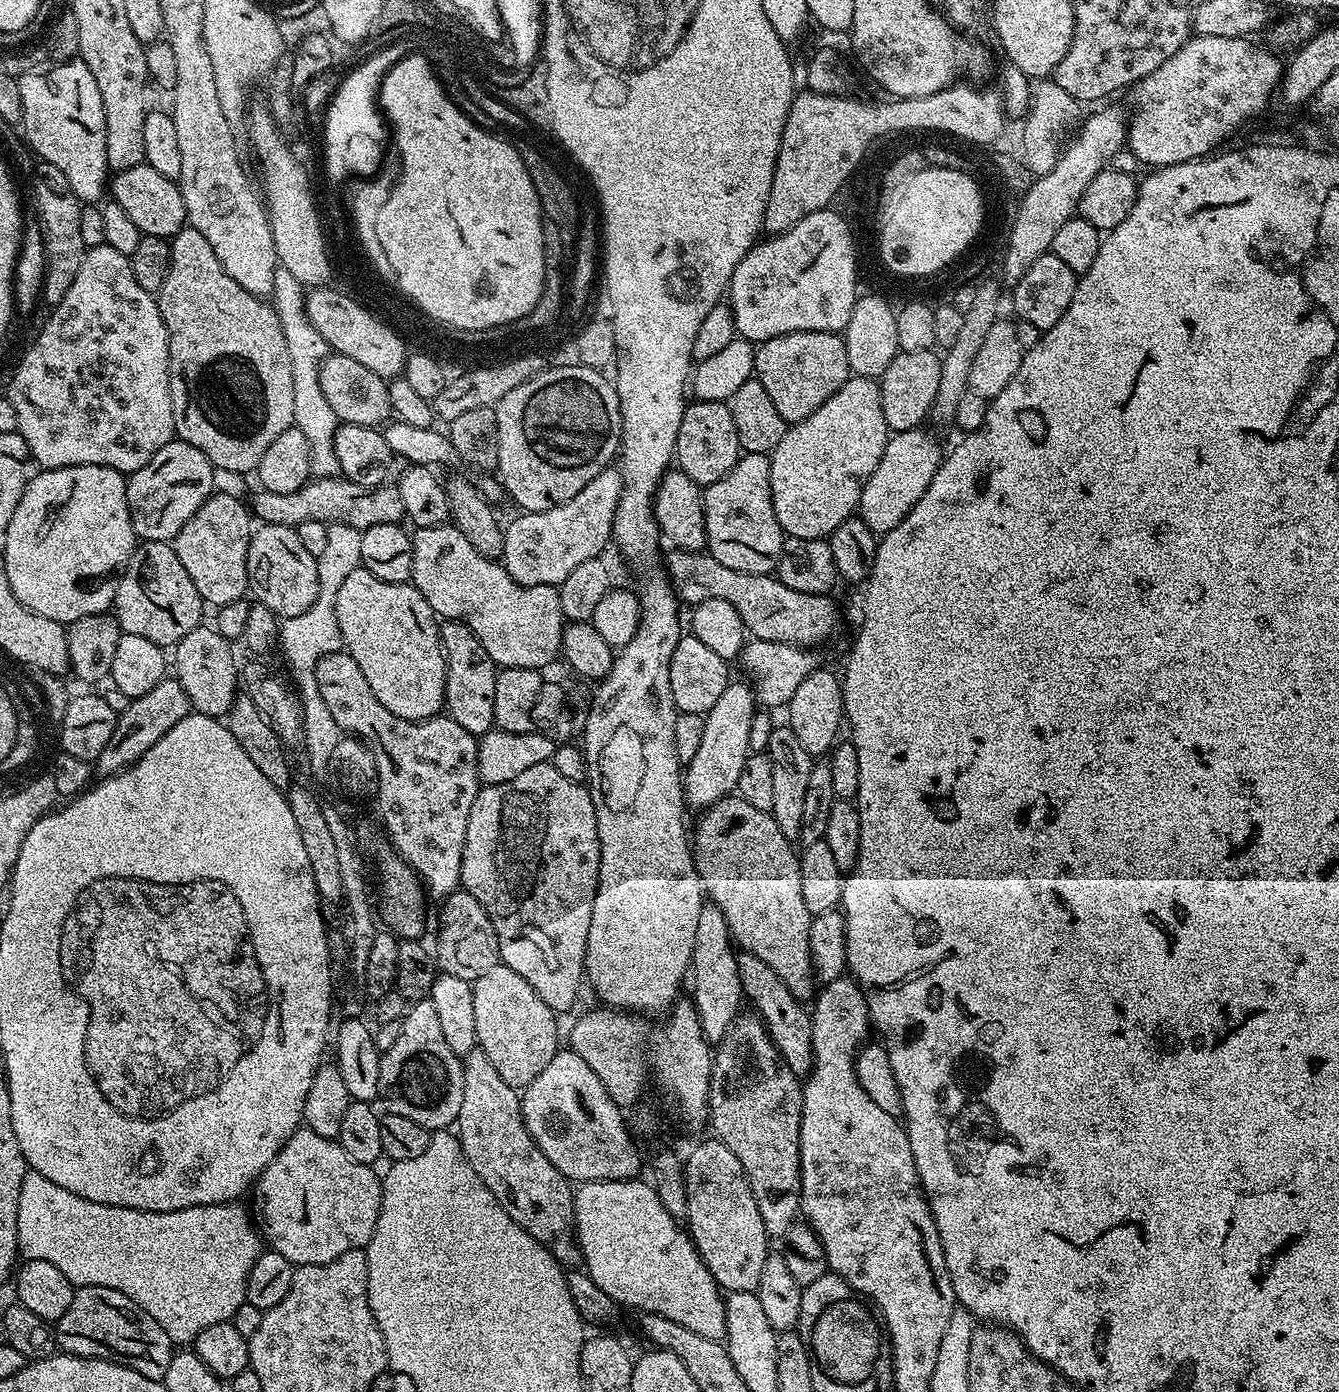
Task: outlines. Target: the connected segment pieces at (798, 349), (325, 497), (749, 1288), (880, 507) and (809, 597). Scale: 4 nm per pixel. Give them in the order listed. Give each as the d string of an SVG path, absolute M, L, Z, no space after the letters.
M787 332L759 341L755 349L755 379L766 386L770 402L788 425L810 418L830 394L834 394L849 378L846 342L834 332Z
M338 475L309 479L308 483L294 490L294 494L274 494L260 490L250 500L250 512L260 524L284 524L287 528L295 528L296 525L311 520L339 522L361 530L370 526L400 524L405 515L399 487L392 483L367 488L365 484Z
M715 1138L704 1140L684 1160L684 1181L686 1182L686 1206L688 1218L686 1231L692 1238L706 1270L714 1278L714 1282L725 1293L755 1292L762 1279L762 1265L766 1262L770 1251L770 1237L766 1226L762 1226L762 1214L758 1214L758 1202L748 1185L742 1162L734 1158L734 1154L723 1142Z
M921 426L889 435L886 450L862 490L858 509L859 519L872 532L883 534L894 530L894 526L898 526L902 518L914 510L918 498L926 494L926 486L930 486L936 467L946 455L945 449L940 449L935 434L926 429Z
M707 551L667 553L666 575L677 597L685 605L695 606L710 602L710 598L722 598L742 614L742 622L749 637L766 642L796 644L799 648L815 649L824 644L840 628L840 612L828 594L810 594L802 590L790 590L775 575L750 574L742 570L730 570L722 566Z

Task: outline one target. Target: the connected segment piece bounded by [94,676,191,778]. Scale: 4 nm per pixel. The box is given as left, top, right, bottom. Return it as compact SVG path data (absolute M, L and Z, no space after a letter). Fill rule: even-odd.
M166 676L147 694L133 697L130 706L117 715L115 730L102 753L94 762L95 773L102 778L123 772L146 752L171 727L176 726L182 718L188 716L191 704L185 691L175 677Z

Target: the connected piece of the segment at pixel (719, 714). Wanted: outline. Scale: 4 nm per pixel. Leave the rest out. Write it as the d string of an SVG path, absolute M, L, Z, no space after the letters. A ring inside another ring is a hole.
M729 682L718 697L718 702L714 702L714 706L704 716L702 743L682 776L684 799L689 809L709 808L714 802L737 791L738 778L742 778L742 766L746 766L746 758L753 747L752 719L756 716L756 708L756 693L747 683Z

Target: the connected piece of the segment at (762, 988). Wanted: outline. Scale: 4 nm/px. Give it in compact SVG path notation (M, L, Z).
M741 951L736 961L744 987L744 1000L757 1008L753 1009L764 1021L764 1028L772 1039L772 1045L780 1053L780 1059L797 1078L807 1077L812 1071L812 1017L809 1009L797 1000L786 982L782 982L782 978L778 978L778 974L774 974L774 970L770 970L770 966L762 962L762 958L752 952Z

